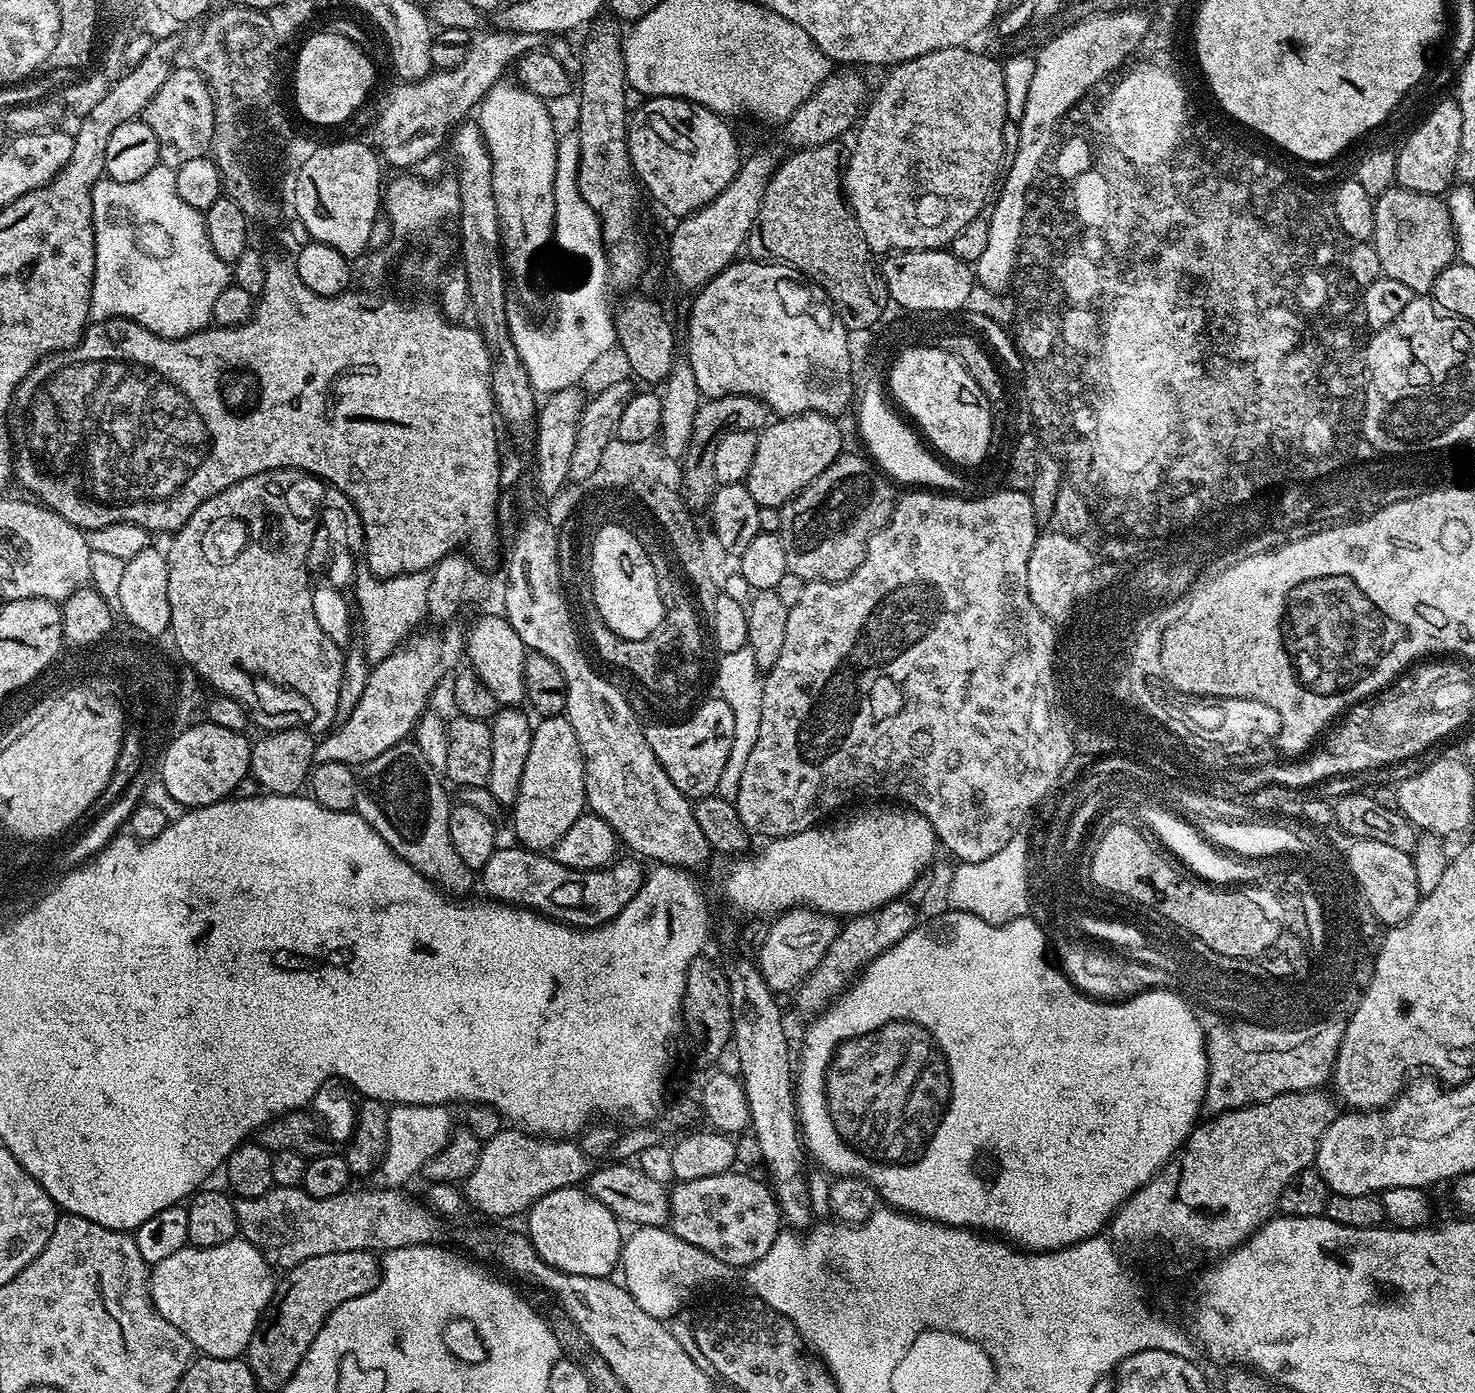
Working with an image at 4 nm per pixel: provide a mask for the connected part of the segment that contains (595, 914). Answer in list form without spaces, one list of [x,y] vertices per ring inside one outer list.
[[[523,846],[515,847],[497,847],[496,852],[490,854],[490,862],[479,869],[479,883],[480,880],[484,883],[483,895],[502,904],[528,908],[557,924],[583,929],[609,924],[644,885],[646,872],[640,869],[641,861],[636,858],[620,858],[607,868],[591,868],[583,872],[562,866],[543,852],[533,852]]]

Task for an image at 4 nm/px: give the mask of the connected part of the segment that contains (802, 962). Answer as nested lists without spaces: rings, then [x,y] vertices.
[[[791,908],[788,912],[780,913],[769,923],[766,942],[762,942],[758,957],[762,978],[777,994],[795,993],[818,962],[822,962],[826,950],[830,950],[830,942],[834,942],[839,932],[837,917],[827,916],[816,908]]]

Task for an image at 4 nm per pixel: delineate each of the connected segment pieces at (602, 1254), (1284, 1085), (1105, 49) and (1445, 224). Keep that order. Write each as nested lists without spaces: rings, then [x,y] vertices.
[[[566,1187],[554,1190],[537,1201],[526,1213],[528,1228],[526,1235],[532,1239],[534,1250],[550,1266],[566,1274],[611,1277],[620,1263],[622,1235],[621,1221],[602,1202],[598,1202],[583,1187]]]
[[[1220,1022],[1213,1023],[1206,1032],[1208,1050],[1208,1081],[1204,1091],[1203,1111],[1208,1114],[1228,1112],[1232,1108],[1245,1108],[1263,1100],[1274,1098],[1287,1092],[1307,1092],[1319,1089],[1329,1083],[1336,1056],[1330,1056],[1330,1050],[1339,1042],[1308,1042],[1312,1036],[1288,1036],[1288,1032],[1260,1032],[1260,1028],[1234,1031],[1222,1027]]]
[[[1135,7],[1097,12],[1084,20],[1069,23],[1065,32],[1058,33],[1040,53],[1035,53],[1034,78],[1030,78],[1026,104],[1018,112],[1018,150],[1006,168],[1009,174],[1014,174],[1012,178],[1020,178],[1024,174],[1038,178],[1038,168],[1044,164],[1044,155],[1053,151],[1056,127],[1103,81],[1100,79],[1107,72],[1114,71],[1128,55],[1131,57],[1137,51],[1146,31],[1144,23],[1148,16],[1147,11]]]
[[[1393,186],[1374,200],[1374,234],[1371,245],[1382,262],[1384,275],[1403,282],[1414,294],[1432,289],[1438,274],[1452,264],[1458,254],[1456,233],[1447,203],[1441,198]]]

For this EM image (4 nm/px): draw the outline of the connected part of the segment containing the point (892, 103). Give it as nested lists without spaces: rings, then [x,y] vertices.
[[[972,46],[943,48],[942,50],[934,50],[930,54],[922,54],[918,58],[895,65],[889,71],[892,73],[881,82],[880,89],[876,92],[876,97],[874,97],[874,92],[870,103],[863,109],[862,119],[855,129],[855,132],[857,131],[856,145],[853,146],[852,153],[849,156],[847,153],[846,156],[846,167],[842,172],[842,187],[848,207],[856,215],[862,238],[867,242],[869,249],[873,253],[921,252],[927,248],[940,250],[945,246],[951,245],[952,239],[970,221],[977,219],[985,211],[986,205],[989,203],[990,197],[1001,179],[1002,165],[1005,163],[1002,158],[1002,126],[1009,123],[1010,120],[1010,116],[1008,116],[1010,107],[1008,105],[1006,72],[1002,67],[1001,61],[999,64],[998,61],[991,60],[990,57],[983,56],[982,53],[975,52],[974,49],[975,47]]]

